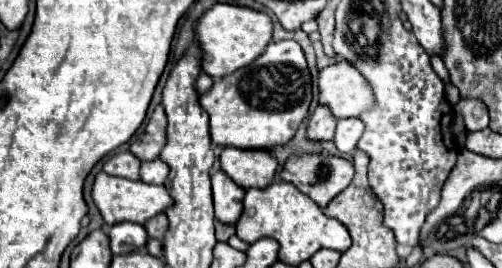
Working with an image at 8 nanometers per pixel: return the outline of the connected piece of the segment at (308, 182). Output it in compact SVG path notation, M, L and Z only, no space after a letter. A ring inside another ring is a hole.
M320 152L320 154L300 154L300 156L290 156L286 160L279 176L286 182L292 182L302 194L312 198L320 208L326 208L326 204L334 196L338 196L344 188L350 186L352 178L354 178L354 164L346 158L334 156L334 154L324 154L324 152Z

